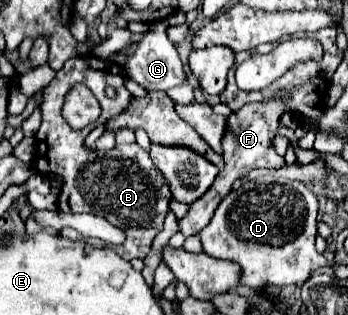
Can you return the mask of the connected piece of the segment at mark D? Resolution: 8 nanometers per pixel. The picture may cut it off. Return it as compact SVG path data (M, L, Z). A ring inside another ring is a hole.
M266 174L256 180L244 180L238 190L232 190L216 208L210 224L198 234L202 238L204 252L214 258L228 258L242 266L242 284L260 288L266 282L276 286L292 286L302 284L310 278L310 274L322 266L326 266L326 258L316 252L316 214L318 214L318 198L314 194L306 194L302 182L292 182L282 176Z

